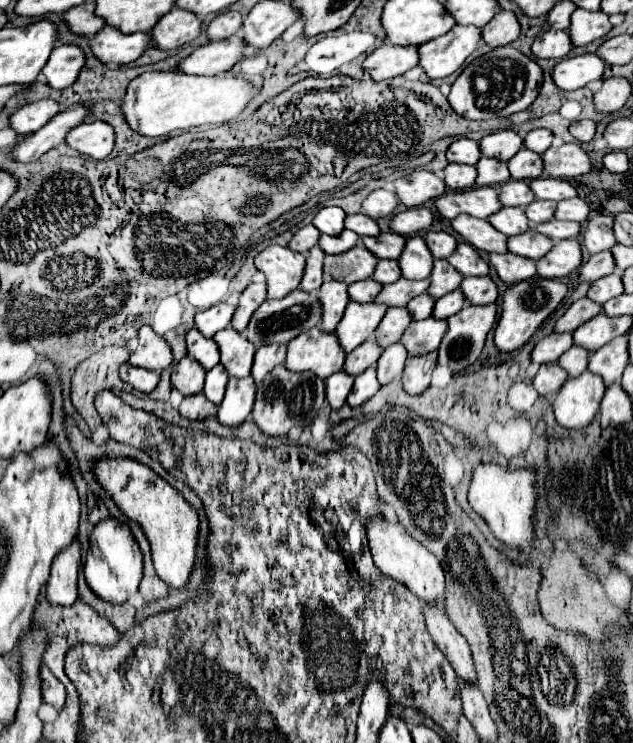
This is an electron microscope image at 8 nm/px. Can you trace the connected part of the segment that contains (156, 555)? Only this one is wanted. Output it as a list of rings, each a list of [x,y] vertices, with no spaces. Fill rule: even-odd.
[[[99,458],[93,462],[91,472],[95,480],[105,488],[117,508],[133,522],[141,526],[145,532],[151,558],[157,576],[173,588],[183,588],[189,580],[193,562],[195,562],[195,548],[197,548],[197,512],[183,500],[183,496],[161,480],[149,466],[135,462],[131,458]]]

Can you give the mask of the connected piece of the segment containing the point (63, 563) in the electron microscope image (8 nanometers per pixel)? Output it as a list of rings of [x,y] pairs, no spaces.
[[[79,542],[57,554],[47,582],[47,602],[55,606],[71,606],[77,600],[77,570],[81,566]]]

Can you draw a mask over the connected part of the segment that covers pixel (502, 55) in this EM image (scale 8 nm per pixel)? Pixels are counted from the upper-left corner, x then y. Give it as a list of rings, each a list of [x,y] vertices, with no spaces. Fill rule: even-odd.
[[[501,46],[475,58],[453,82],[447,100],[459,116],[465,116],[469,120],[505,118],[533,104],[541,82],[543,70],[531,58],[511,46]]]

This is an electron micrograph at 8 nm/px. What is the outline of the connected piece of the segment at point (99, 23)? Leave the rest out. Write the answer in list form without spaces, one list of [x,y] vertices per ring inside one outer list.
[[[79,4],[79,6],[69,8],[67,12],[63,12],[61,20],[69,26],[69,30],[73,34],[91,36],[105,26],[105,22],[101,18],[97,18],[93,14],[93,10],[95,10],[95,4]]]

